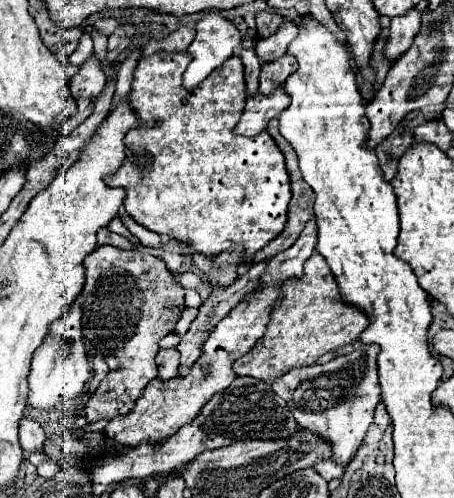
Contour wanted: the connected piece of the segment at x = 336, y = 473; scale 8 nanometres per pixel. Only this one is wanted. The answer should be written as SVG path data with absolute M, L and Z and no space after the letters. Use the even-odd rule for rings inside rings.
M320 461L320 463L314 465L314 469L316 469L326 481L330 481L330 479L334 479L334 477L342 477L342 473L344 473L344 467L340 467L340 465L332 463L332 461Z

